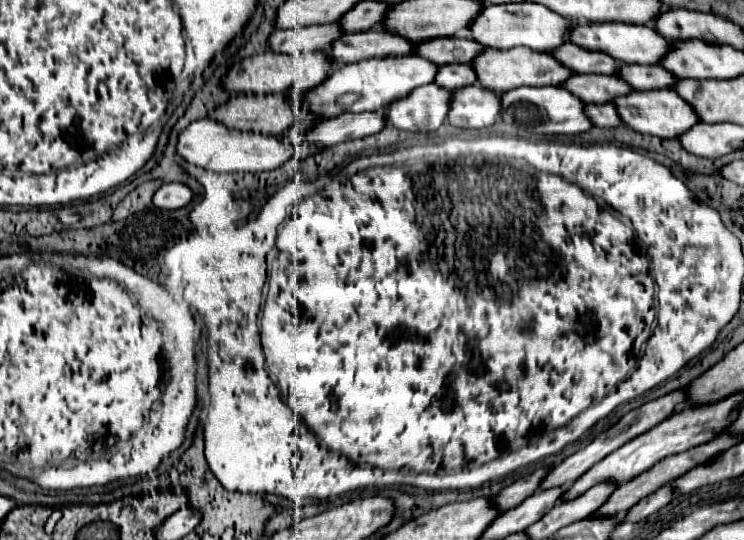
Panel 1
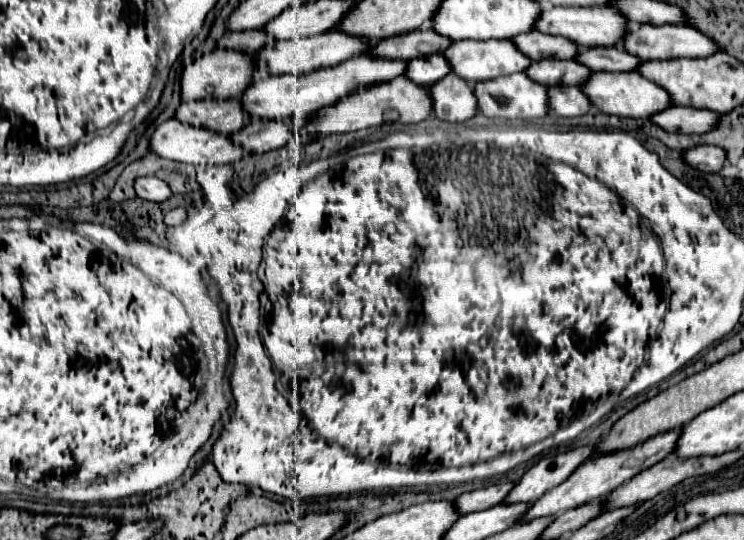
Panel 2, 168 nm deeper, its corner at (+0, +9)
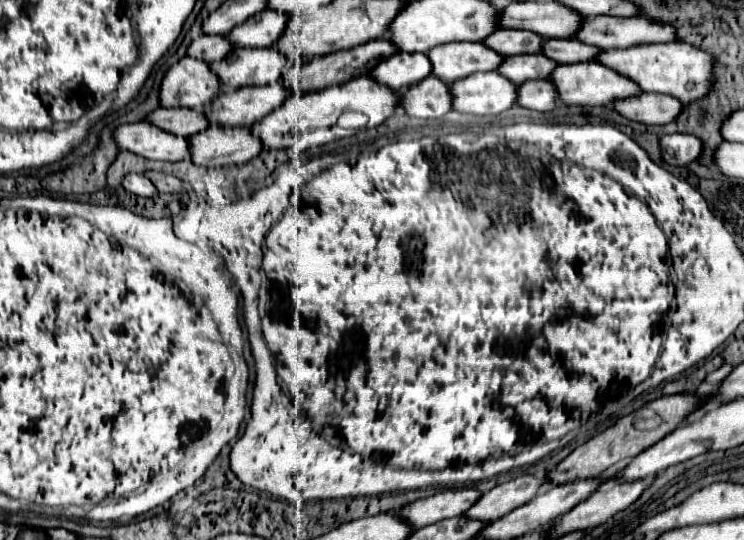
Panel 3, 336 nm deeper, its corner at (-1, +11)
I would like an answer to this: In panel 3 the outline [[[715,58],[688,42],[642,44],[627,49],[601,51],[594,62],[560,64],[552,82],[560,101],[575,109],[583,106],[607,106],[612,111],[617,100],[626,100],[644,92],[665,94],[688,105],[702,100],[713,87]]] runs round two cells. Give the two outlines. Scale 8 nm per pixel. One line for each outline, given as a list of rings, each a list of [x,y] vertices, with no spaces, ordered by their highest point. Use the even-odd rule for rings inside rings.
[[[680,40],[668,44],[642,44],[627,49],[601,51],[596,62],[633,80],[644,92],[673,96],[684,105],[698,102],[707,96],[715,79],[714,56]]]
[[[596,61],[557,65],[552,75],[552,82],[558,90],[560,101],[575,109],[583,106],[607,106],[613,111],[617,100],[626,100],[642,94],[641,87],[633,80]]]

